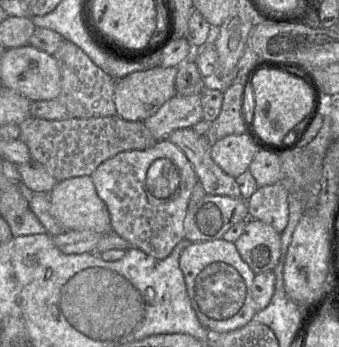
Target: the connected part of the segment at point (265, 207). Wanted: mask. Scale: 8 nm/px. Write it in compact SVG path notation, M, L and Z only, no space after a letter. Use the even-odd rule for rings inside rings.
M281 183L258 187L247 201L249 218L263 221L281 234L289 220L288 195Z

